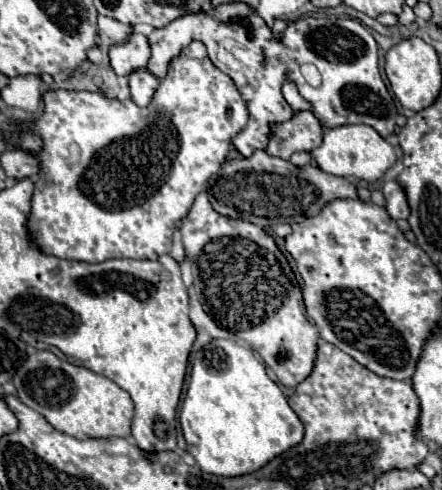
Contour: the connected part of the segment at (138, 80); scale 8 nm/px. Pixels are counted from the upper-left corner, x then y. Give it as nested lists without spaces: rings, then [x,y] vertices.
[[[139,69],[133,71],[129,75],[129,89],[131,89],[131,99],[139,105],[139,107],[147,107],[155,89],[159,85],[159,79],[147,71],[147,69]]]

